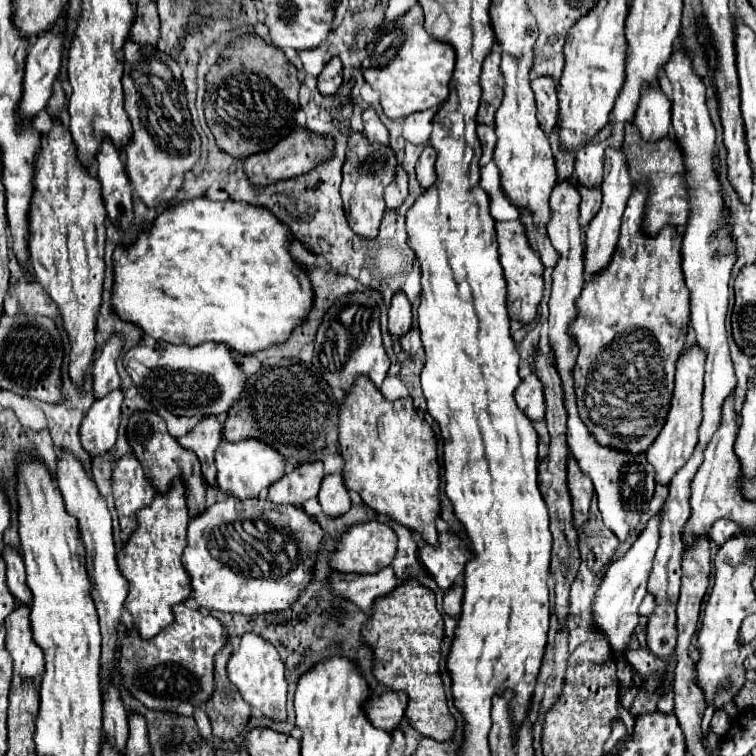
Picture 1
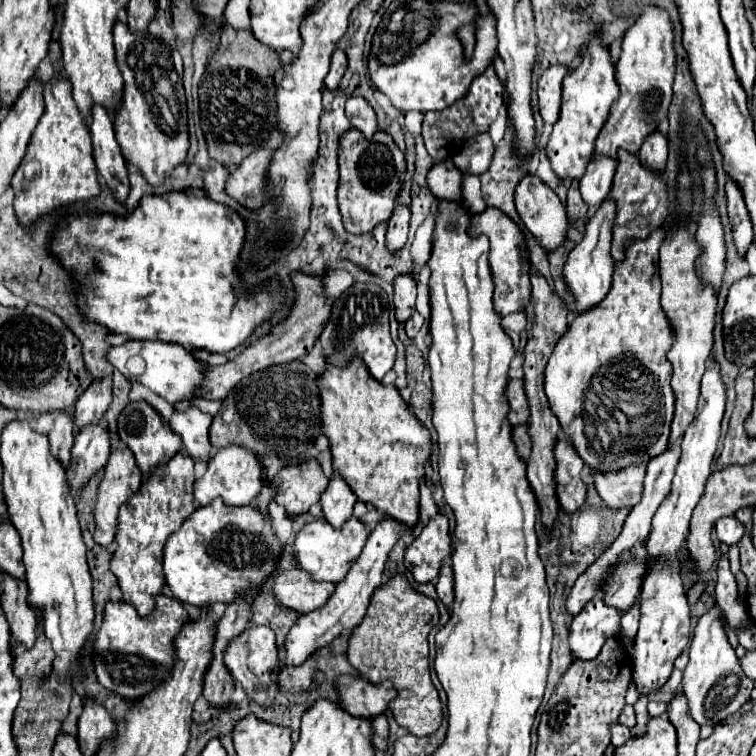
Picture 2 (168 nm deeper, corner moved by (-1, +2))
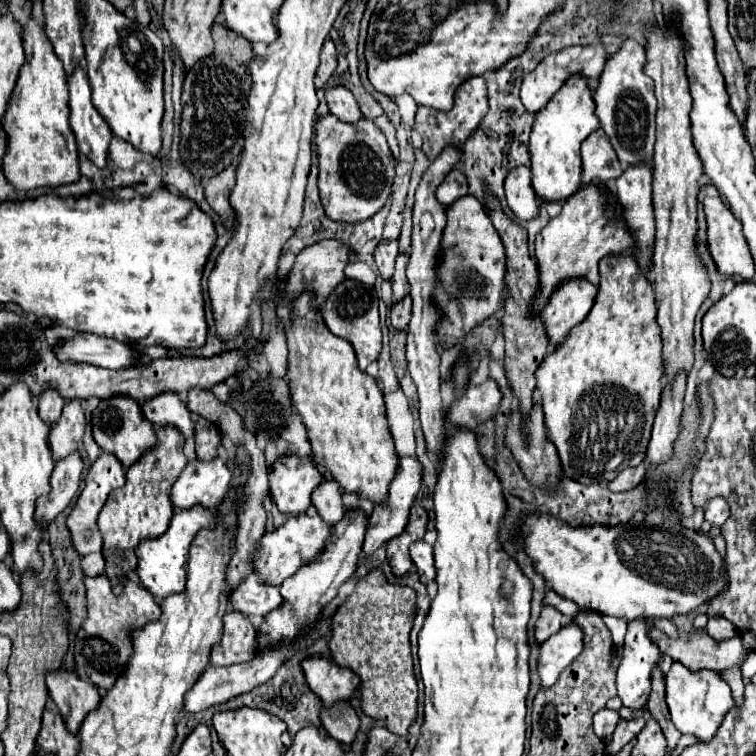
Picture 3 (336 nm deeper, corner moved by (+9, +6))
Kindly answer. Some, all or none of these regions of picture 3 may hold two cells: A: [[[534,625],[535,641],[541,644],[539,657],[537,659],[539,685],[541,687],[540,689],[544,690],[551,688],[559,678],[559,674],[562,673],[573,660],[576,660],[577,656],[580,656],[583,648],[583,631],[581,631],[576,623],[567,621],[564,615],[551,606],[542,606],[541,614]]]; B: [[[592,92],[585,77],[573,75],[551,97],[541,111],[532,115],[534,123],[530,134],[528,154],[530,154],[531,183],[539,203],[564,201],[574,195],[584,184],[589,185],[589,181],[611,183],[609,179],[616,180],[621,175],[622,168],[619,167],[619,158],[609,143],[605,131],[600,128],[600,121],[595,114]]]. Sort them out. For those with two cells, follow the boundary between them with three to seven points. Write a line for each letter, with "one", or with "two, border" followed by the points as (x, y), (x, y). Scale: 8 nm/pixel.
A: two, border (567, 622), (554, 633), (541, 644)
B: two, border (599, 128), (579, 148), (581, 182), (583, 184)

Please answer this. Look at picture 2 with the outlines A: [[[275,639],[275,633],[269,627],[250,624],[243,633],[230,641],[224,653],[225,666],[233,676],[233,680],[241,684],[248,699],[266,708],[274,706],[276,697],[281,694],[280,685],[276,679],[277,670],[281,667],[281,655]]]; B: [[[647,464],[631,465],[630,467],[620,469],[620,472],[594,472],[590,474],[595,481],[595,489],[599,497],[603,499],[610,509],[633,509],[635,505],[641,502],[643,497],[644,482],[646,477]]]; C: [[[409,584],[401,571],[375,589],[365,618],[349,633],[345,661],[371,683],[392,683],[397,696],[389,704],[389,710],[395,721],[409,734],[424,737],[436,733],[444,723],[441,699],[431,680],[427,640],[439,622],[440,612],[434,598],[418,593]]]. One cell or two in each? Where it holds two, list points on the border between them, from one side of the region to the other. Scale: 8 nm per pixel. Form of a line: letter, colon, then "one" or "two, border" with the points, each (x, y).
A: one
B: one
C: one

